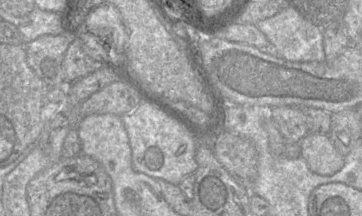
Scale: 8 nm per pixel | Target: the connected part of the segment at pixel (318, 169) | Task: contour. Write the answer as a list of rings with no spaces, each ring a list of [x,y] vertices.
[[[308,133],[299,144],[301,156],[309,168],[319,175],[333,175],[345,164],[345,156],[333,145],[328,134]]]

